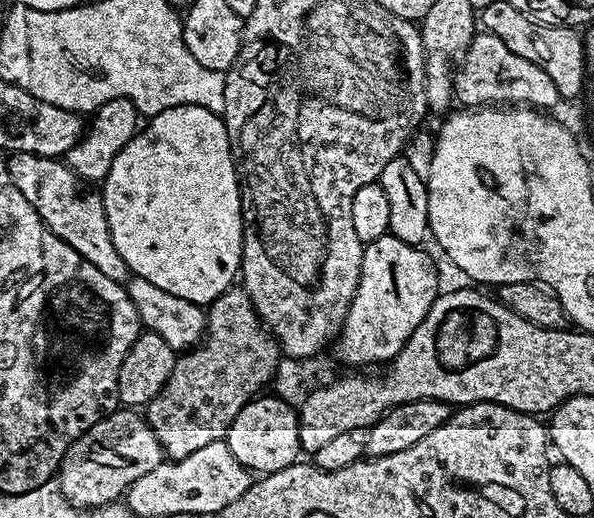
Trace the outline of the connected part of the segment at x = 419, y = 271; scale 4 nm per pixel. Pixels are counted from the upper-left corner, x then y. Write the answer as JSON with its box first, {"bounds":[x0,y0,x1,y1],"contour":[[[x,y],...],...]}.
{"bounds":[335,234,438,364],"contour":[[[391,234],[378,238],[365,247],[360,281],[335,341],[336,352],[346,363],[372,364],[378,360],[391,362],[403,350],[404,343],[410,334],[414,334],[422,318],[426,318],[430,306],[436,301],[438,287],[436,288],[436,264],[424,250],[415,244],[402,242],[402,238],[394,238]]]}

